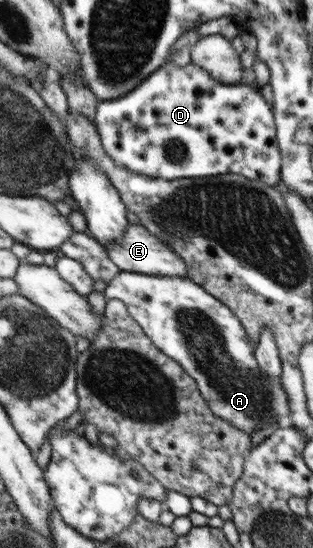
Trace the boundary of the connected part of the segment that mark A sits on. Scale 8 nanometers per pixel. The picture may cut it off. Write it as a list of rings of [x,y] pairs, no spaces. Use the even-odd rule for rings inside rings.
[[[121,271],[103,291],[105,298],[119,299],[125,303],[129,314],[145,331],[168,358],[178,362],[190,377],[194,378],[202,397],[208,402],[214,415],[233,423],[239,430],[251,435],[255,429],[274,430],[278,427],[286,428],[291,425],[288,398],[281,386],[281,382],[267,379],[259,370],[254,357],[255,348],[251,346],[251,339],[242,327],[238,318],[230,308],[216,299],[210,292],[194,283],[190,278],[180,276],[152,276],[138,272]]]

